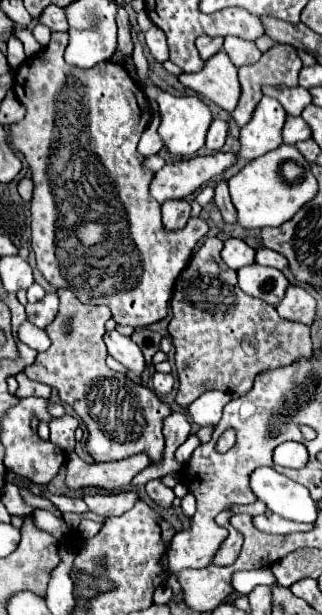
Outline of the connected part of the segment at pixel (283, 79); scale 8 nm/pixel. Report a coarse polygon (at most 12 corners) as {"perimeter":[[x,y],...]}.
{"perimeter":[[290,45],[268,49],[240,67],[236,125],[252,119],[262,85],[296,87],[302,69]]}

